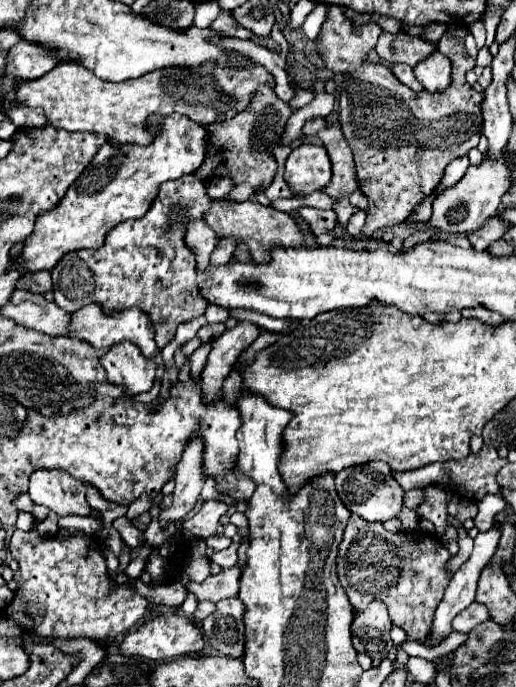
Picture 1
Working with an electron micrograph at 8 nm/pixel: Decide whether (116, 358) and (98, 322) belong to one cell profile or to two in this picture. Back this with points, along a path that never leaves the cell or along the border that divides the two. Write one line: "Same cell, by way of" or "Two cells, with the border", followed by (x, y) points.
Two cells, with the border (108, 348), (115, 346), (116, 344), (120, 344), (120, 342), (130, 341), (136, 344), (138, 348), (140, 348), (141, 353), (146, 358), (155, 359)

